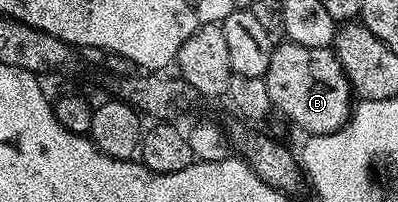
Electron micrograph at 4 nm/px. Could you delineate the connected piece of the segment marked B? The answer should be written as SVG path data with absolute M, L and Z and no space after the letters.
M278 42L263 78L273 102L273 111L282 111L295 126L305 130L306 136L335 133L349 122L355 96L347 81L347 73L343 73L343 65L339 65L339 57L332 47L311 49L307 45Z

